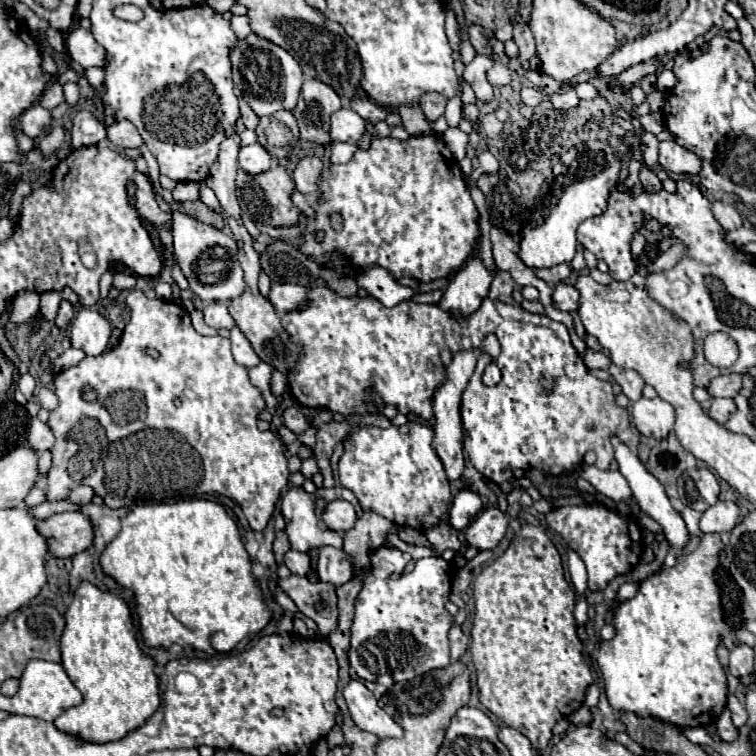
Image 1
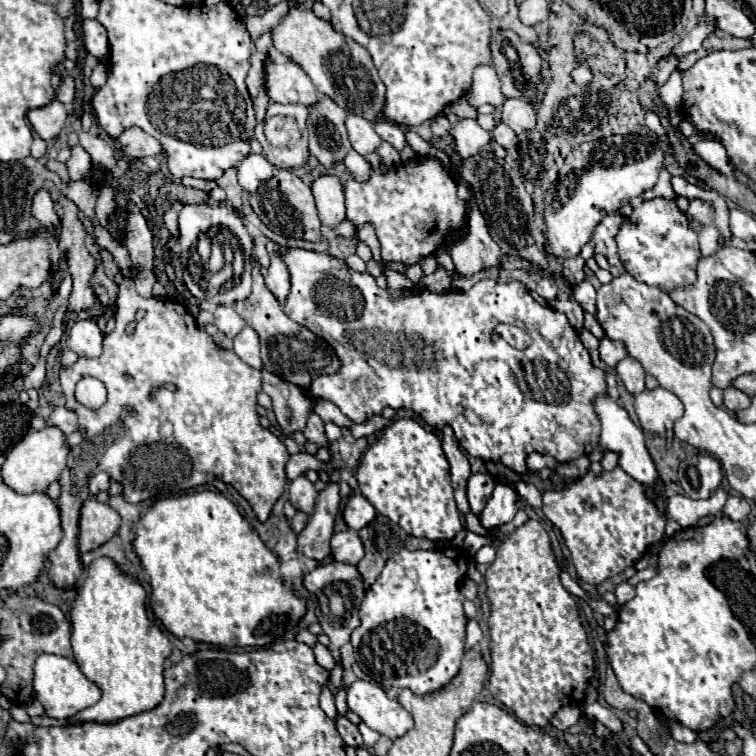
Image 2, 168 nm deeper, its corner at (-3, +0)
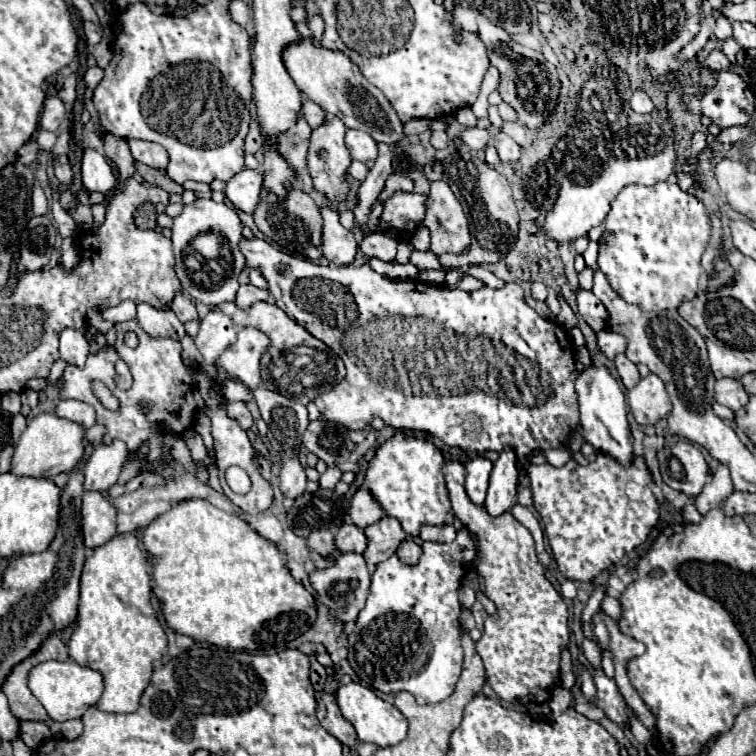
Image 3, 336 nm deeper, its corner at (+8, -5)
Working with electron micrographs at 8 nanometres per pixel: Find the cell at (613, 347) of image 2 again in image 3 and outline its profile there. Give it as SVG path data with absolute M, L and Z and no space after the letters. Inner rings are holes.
M601 330L597 332L597 344L607 358L615 358L619 352L625 352L627 338L611 330Z

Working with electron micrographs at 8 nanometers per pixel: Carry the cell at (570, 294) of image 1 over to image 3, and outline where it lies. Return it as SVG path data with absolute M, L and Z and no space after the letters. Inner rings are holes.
M579 290L577 292L577 306L579 306L579 314L583 316L583 320L593 328L593 330L605 330L607 322L609 322L609 312L603 306L603 302L589 290Z

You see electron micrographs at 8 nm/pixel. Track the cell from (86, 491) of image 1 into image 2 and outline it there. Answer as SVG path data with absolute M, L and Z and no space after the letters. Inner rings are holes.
M98 473L98 475L94 475L94 477L90 479L88 487L90 487L90 493L92 493L92 495L96 495L96 493L100 493L100 491L108 491L110 479L108 479L108 475Z

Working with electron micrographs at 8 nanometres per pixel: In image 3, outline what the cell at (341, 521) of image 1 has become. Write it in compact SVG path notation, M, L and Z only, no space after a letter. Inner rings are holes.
M361 488L355 492L355 496L351 500L349 516L351 516L353 524L357 524L359 528L367 528L367 526L375 524L377 520L381 520L385 516L385 512L383 512L381 504L373 498L373 494L367 488Z

